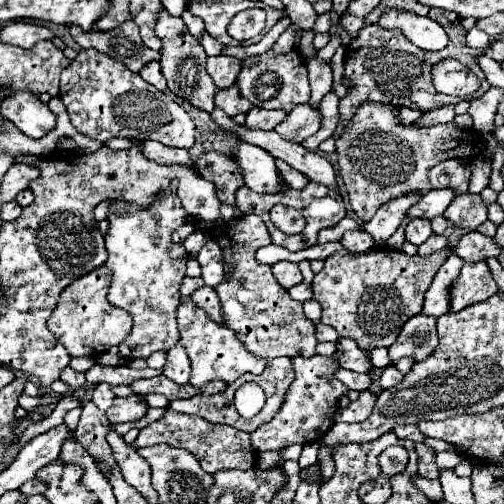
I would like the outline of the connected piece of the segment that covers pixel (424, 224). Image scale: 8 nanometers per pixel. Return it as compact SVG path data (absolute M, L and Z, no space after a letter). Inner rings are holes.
M416 219L412 225L406 227L406 241L410 241L412 245L422 245L428 237L432 235L432 227L430 221L426 219Z

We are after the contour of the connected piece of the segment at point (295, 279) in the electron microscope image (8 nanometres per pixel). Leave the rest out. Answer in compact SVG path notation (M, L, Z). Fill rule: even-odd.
M280 261L280 263L272 265L272 271L274 271L276 281L278 281L284 289L290 289L290 287L302 283L302 273L300 273L300 269L298 269L296 263Z

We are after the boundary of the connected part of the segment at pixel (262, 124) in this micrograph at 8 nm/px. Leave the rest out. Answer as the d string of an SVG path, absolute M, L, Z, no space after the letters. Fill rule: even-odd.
M254 107L254 109L250 109L244 125L250 127L250 129L264 129L264 131L268 131L268 129L274 129L278 123L282 123L284 117L286 117L286 111L282 111L282 109L266 111L266 109Z

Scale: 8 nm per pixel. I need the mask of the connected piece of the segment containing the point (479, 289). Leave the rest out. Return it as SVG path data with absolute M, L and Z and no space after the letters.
M464 263L458 281L452 285L450 311L460 311L472 303L486 301L498 293L498 285L492 279L486 263Z

